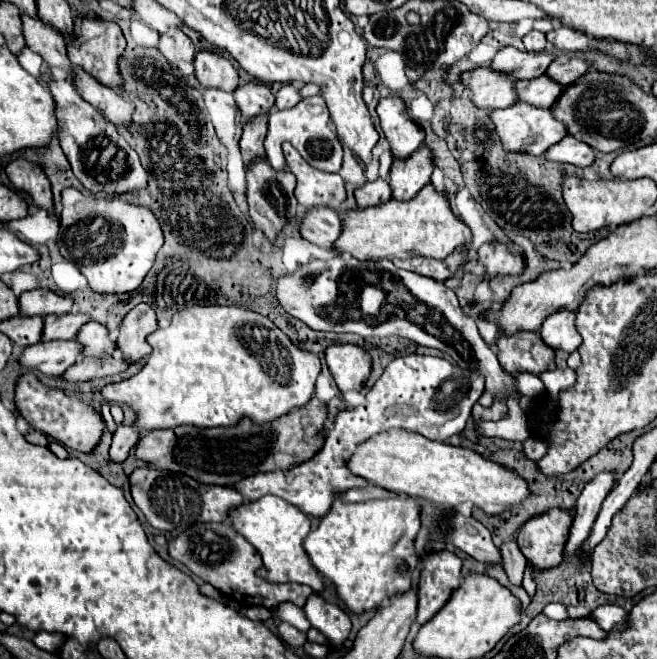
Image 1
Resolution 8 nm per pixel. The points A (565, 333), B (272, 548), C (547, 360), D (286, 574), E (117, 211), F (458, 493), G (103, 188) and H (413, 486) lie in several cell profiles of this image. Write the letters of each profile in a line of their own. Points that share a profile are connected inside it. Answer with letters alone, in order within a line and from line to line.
A
B D
C
E
F H
G

